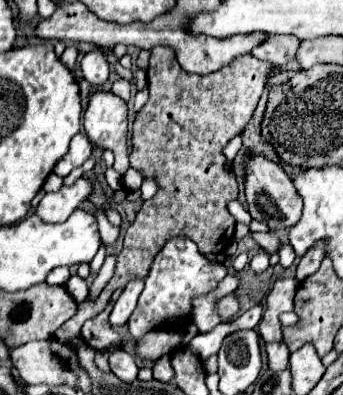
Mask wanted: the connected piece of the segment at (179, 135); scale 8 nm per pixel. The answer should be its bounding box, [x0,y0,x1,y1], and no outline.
[54,49,278,343]

